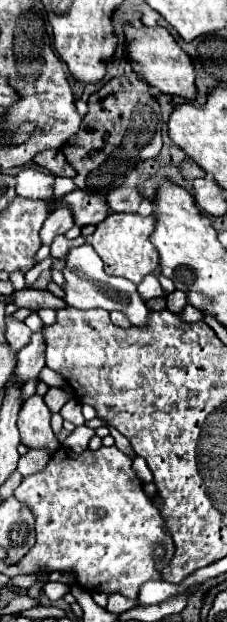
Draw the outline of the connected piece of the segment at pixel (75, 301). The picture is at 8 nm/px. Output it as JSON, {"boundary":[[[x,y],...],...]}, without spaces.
{"boundary":[[[82,245],[82,247],[74,247],[66,253],[64,257],[64,269],[62,269],[62,275],[64,275],[64,285],[62,285],[62,291],[64,291],[64,301],[66,305],[70,307],[76,307],[76,309],[94,309],[94,307],[100,307],[100,309],[106,309],[106,311],[124,311],[130,319],[132,325],[146,325],[146,317],[148,317],[148,307],[144,305],[144,301],[140,299],[138,291],[136,291],[136,285],[124,277],[112,277],[104,271],[104,263],[102,259],[98,257],[98,253],[92,249],[92,245]]]}

